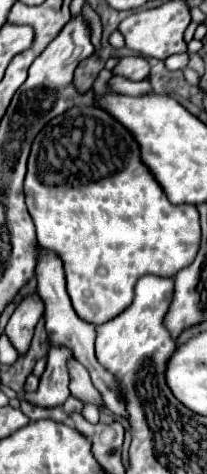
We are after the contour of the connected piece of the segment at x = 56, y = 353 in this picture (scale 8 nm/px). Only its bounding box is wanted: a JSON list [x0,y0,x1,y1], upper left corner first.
[32,347,72,407]

